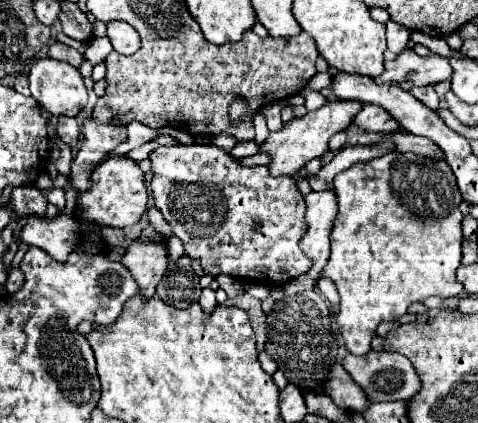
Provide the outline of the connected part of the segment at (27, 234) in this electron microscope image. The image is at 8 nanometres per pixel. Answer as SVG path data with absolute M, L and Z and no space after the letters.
M67 201L61 215L47 221L37 215L29 215L21 231L21 241L47 251L57 261L67 261L67 255L79 241L79 223L73 217L75 203Z

